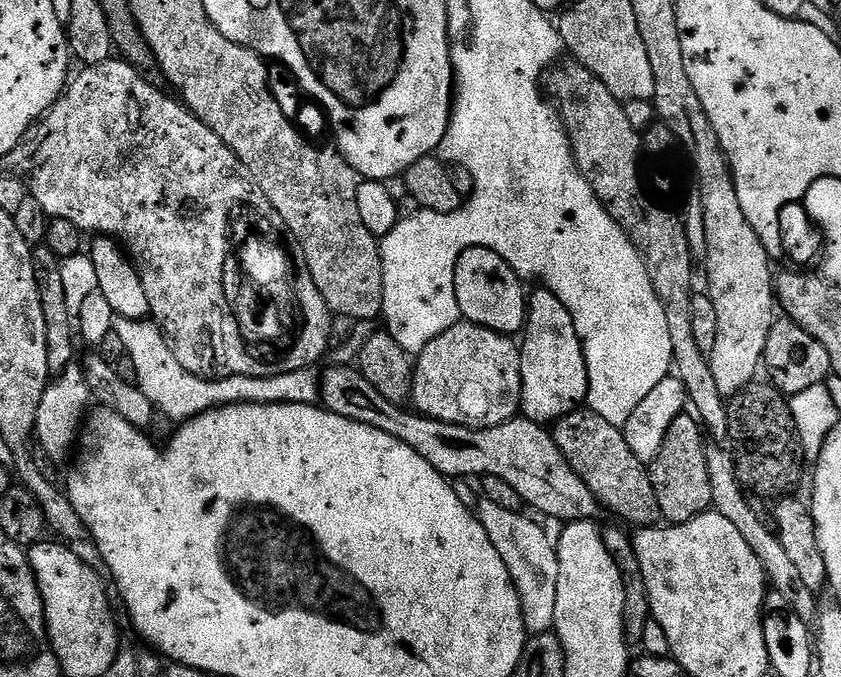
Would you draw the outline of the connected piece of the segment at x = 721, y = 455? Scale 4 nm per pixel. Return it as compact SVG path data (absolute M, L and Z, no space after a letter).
M712 446L704 453L706 460L706 466L708 467L708 474L710 480L710 486L712 487L712 508L715 511L722 514L722 518L730 518L730 522L734 524L735 529L738 530L738 534L742 534L742 538L746 540L747 545L750 546L750 550L754 550L754 554L758 554L758 558L762 562L764 567L764 575L767 583L772 584L781 592L782 595L788 596L788 600L793 604L795 611L800 614L804 612L811 613L812 600L814 600L813 593L808 592L806 589L802 589L796 584L793 565L789 561L784 550L782 550L782 544L780 544L778 537L776 537L773 529L763 524L762 521L756 517L754 509L748 505L745 491L740 486L740 480L736 477L736 461L731 451L722 449L720 446Z

